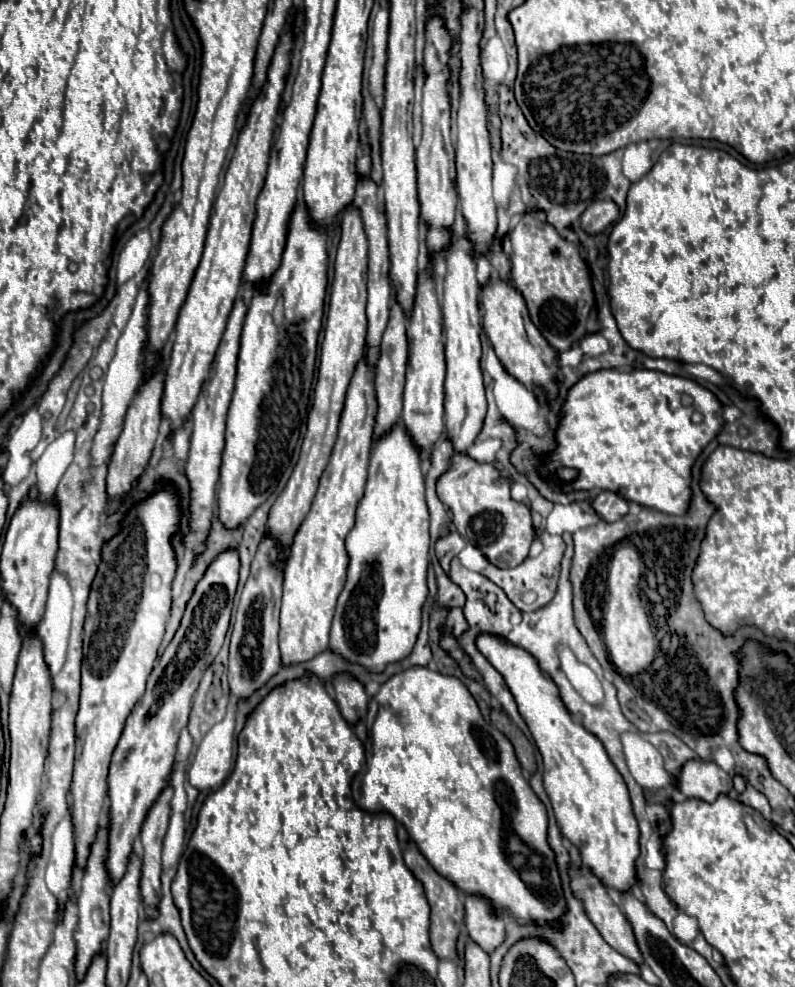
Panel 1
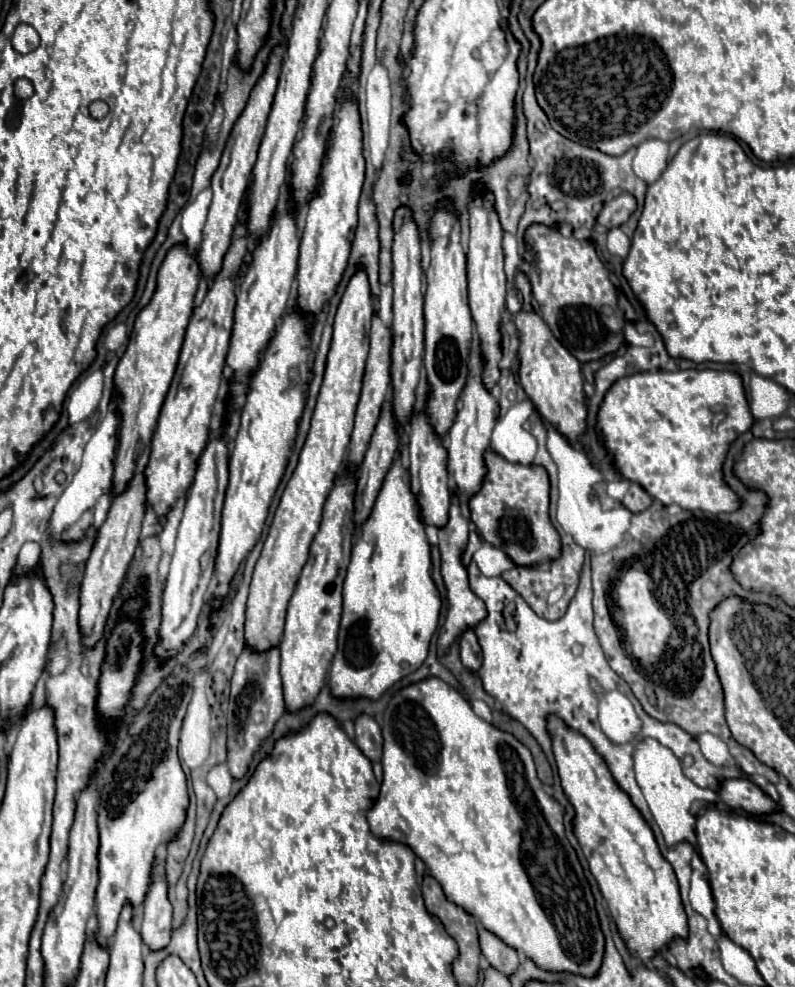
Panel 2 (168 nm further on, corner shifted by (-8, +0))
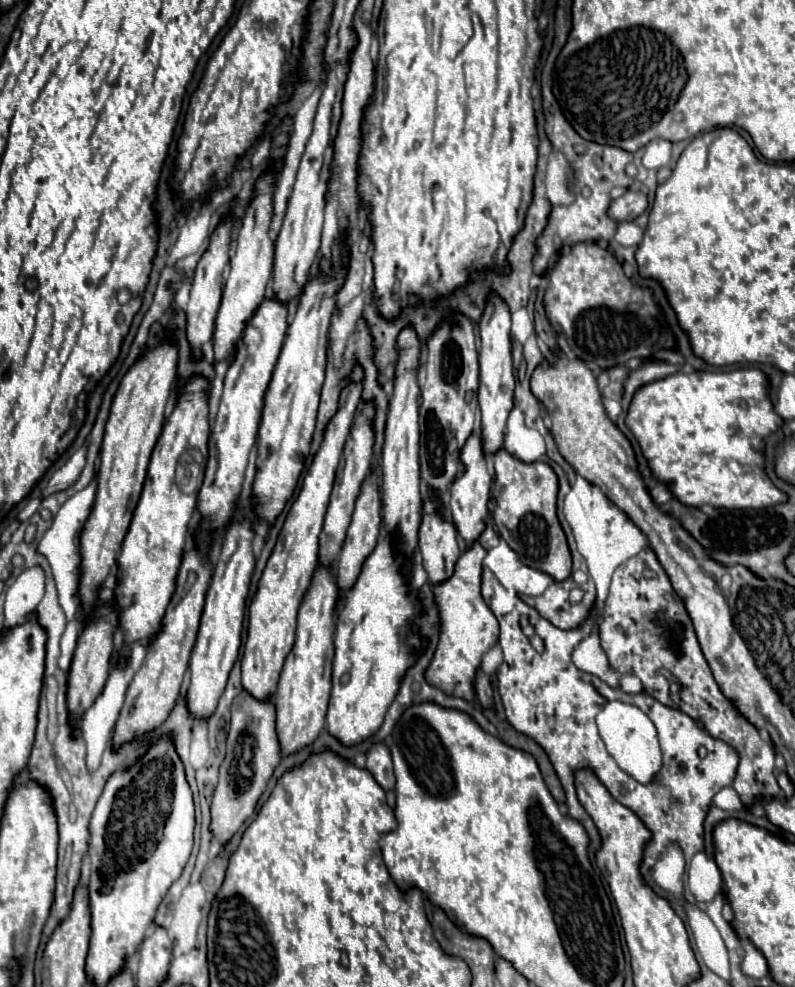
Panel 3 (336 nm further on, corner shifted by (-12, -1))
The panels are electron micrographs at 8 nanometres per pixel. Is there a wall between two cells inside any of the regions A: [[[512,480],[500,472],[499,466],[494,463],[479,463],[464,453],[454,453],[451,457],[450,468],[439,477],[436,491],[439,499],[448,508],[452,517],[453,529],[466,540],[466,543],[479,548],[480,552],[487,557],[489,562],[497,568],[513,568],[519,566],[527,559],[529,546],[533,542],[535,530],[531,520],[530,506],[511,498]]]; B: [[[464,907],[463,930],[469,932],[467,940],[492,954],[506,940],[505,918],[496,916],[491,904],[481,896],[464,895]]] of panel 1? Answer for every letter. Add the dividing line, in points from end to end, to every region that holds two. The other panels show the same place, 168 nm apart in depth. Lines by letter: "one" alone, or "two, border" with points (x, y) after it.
A: one
B: one

